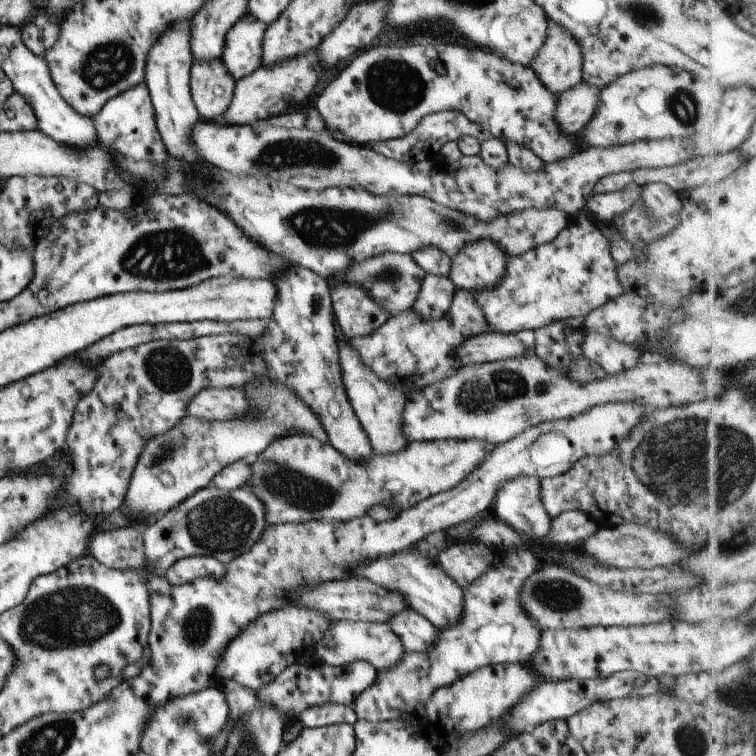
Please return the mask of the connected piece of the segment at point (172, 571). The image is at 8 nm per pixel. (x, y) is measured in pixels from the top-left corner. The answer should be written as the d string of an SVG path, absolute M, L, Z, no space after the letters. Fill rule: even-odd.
M190 555L175 561L164 572L164 577L172 585L182 585L193 581L194 578L211 577L213 579L222 579L226 566L216 558Z

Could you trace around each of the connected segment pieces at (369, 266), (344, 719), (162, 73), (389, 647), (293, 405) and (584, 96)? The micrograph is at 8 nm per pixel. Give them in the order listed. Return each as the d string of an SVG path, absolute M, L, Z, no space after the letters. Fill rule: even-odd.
M381 253L351 265L345 273L339 273L337 276L324 276L324 279L329 289L333 289L338 283L358 284L371 300L384 308L388 317L392 317L411 308L424 276L424 270L410 254Z
M331 703L306 708L297 718L305 729L323 728L341 723L352 725L356 719L352 708Z
M187 19L183 22L175 21L157 37L146 54L144 85L148 88L156 129L167 154L181 158L187 164L203 164L189 144L191 127L200 117L189 90L189 69L193 62L189 42L190 26L190 21Z
M341 619L330 622L326 636L315 644L313 654L316 661L334 666L346 665L353 661L365 661L378 673L395 666L404 654L404 648L388 623L364 623Z
M255 377L241 390L246 392L251 413L240 419L212 423L185 415L171 430L145 444L132 470L122 502L122 510L127 515L133 519L151 517L152 520L158 517L196 490L206 487L225 465L238 460L250 465L259 452L287 432L309 434L327 442L327 436L319 422L313 420L311 410L307 410L307 406L303 406L303 402L299 402L289 390L283 390L279 382Z
M580 81L564 90L555 105L554 119L566 135L578 136L596 111L600 88Z

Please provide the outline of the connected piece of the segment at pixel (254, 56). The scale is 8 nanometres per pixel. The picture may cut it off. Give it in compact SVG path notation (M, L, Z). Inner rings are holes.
M245 12L227 30L221 60L233 80L253 72L261 62L262 36L266 24Z

